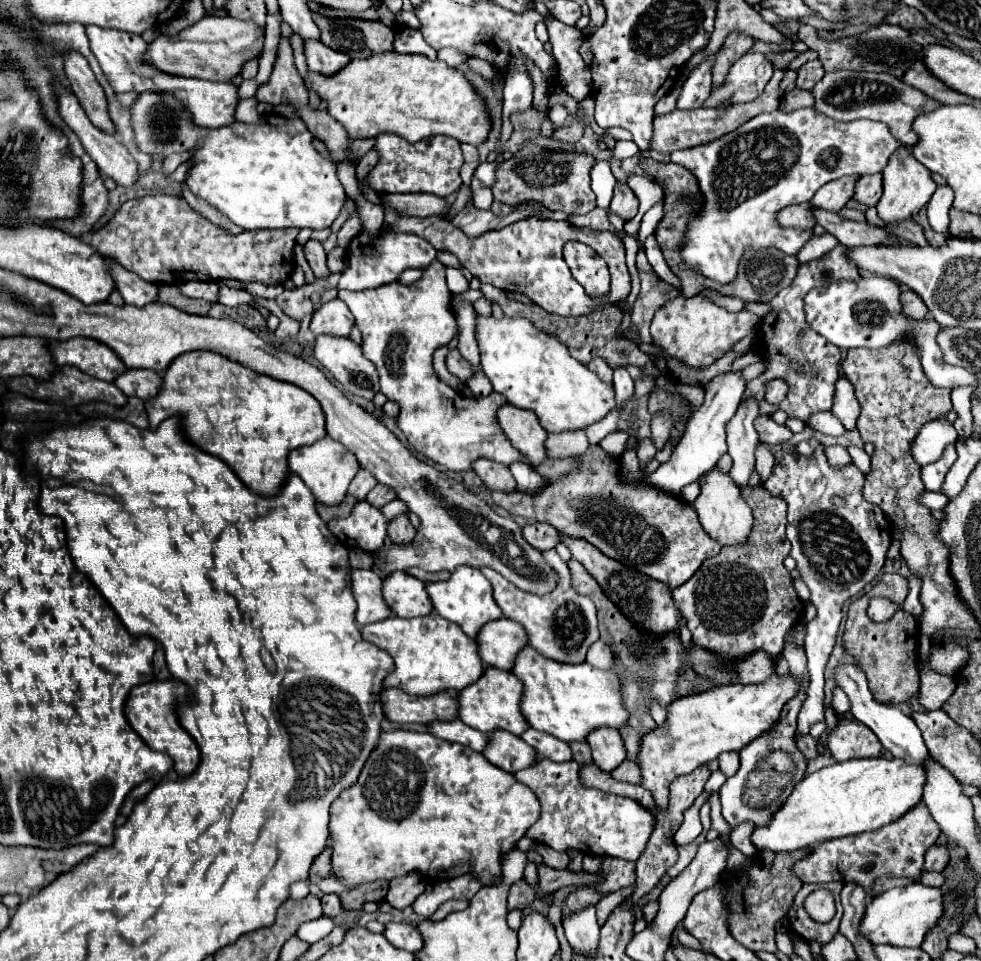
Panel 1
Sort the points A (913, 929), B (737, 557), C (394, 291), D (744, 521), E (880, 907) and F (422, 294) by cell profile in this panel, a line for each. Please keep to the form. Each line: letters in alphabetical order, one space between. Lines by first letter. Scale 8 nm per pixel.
A E
B
C F
D

